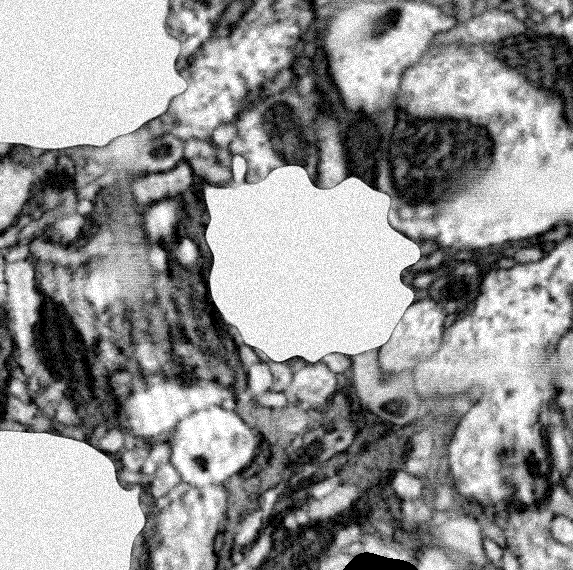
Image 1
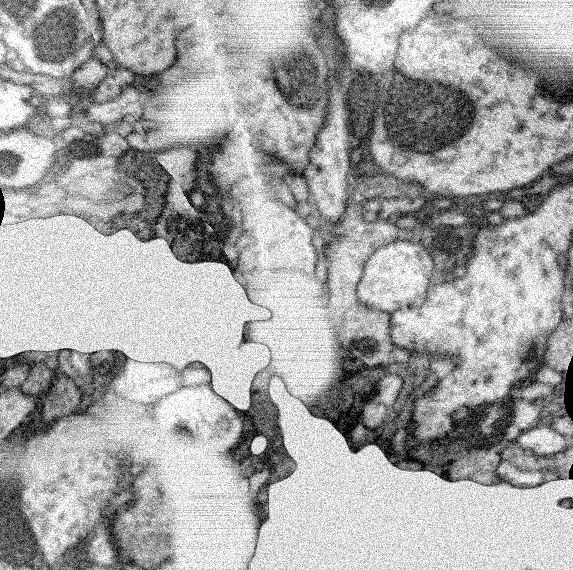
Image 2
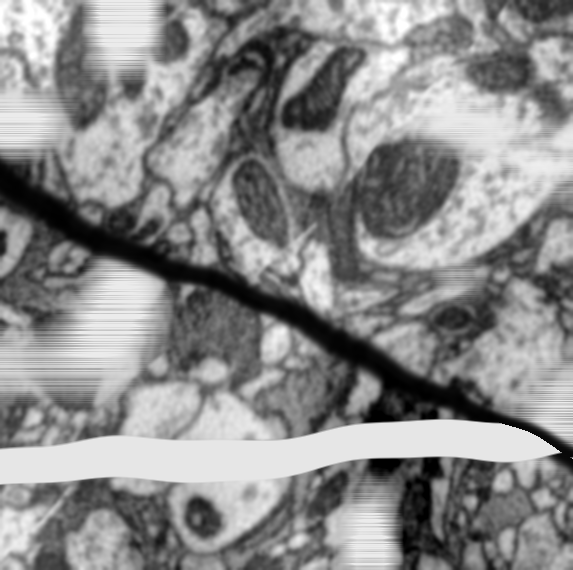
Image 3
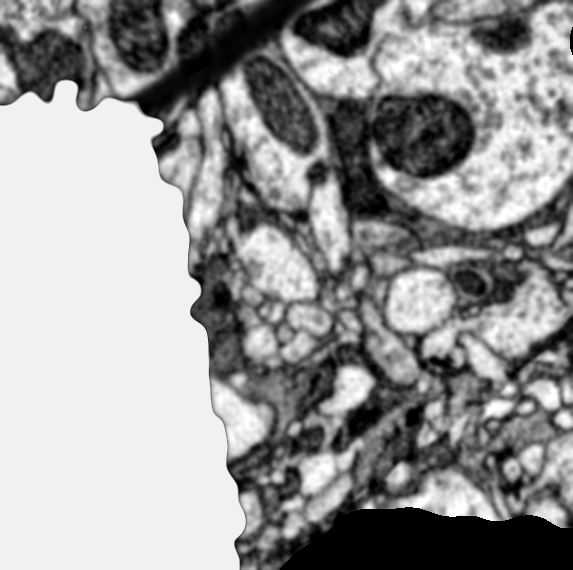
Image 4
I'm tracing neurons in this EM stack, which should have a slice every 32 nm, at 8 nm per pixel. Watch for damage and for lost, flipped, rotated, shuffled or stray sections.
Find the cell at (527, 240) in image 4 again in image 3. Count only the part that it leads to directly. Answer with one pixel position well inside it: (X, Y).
(521, 256)

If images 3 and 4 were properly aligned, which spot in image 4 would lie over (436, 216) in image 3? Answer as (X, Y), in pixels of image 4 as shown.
(456, 172)

